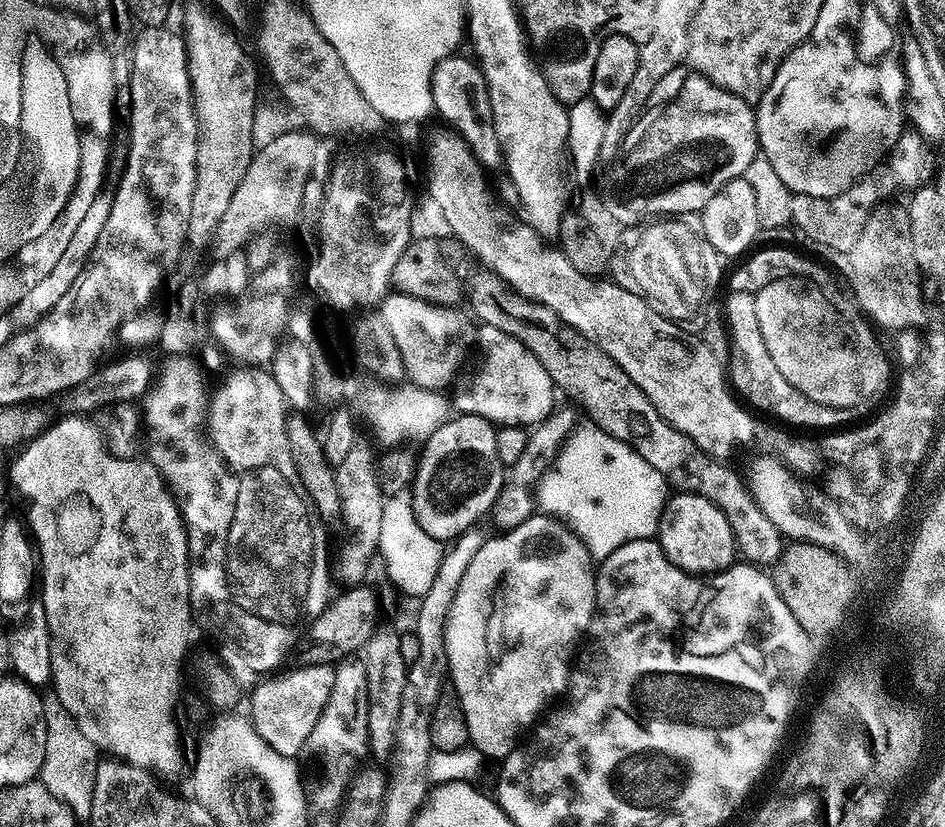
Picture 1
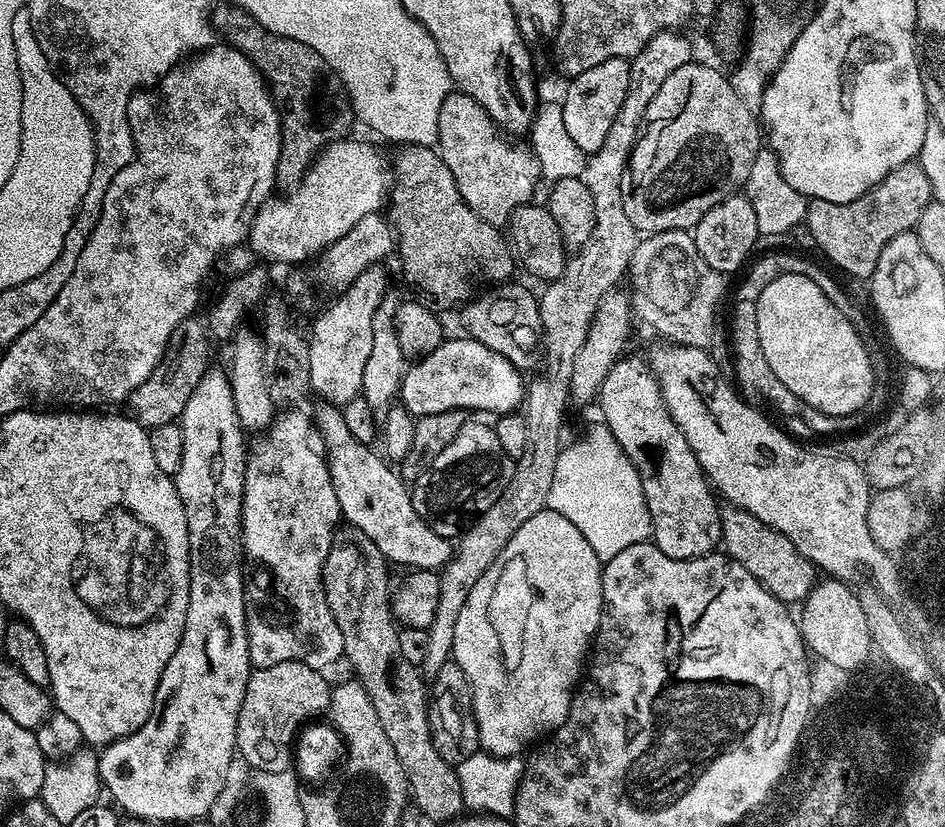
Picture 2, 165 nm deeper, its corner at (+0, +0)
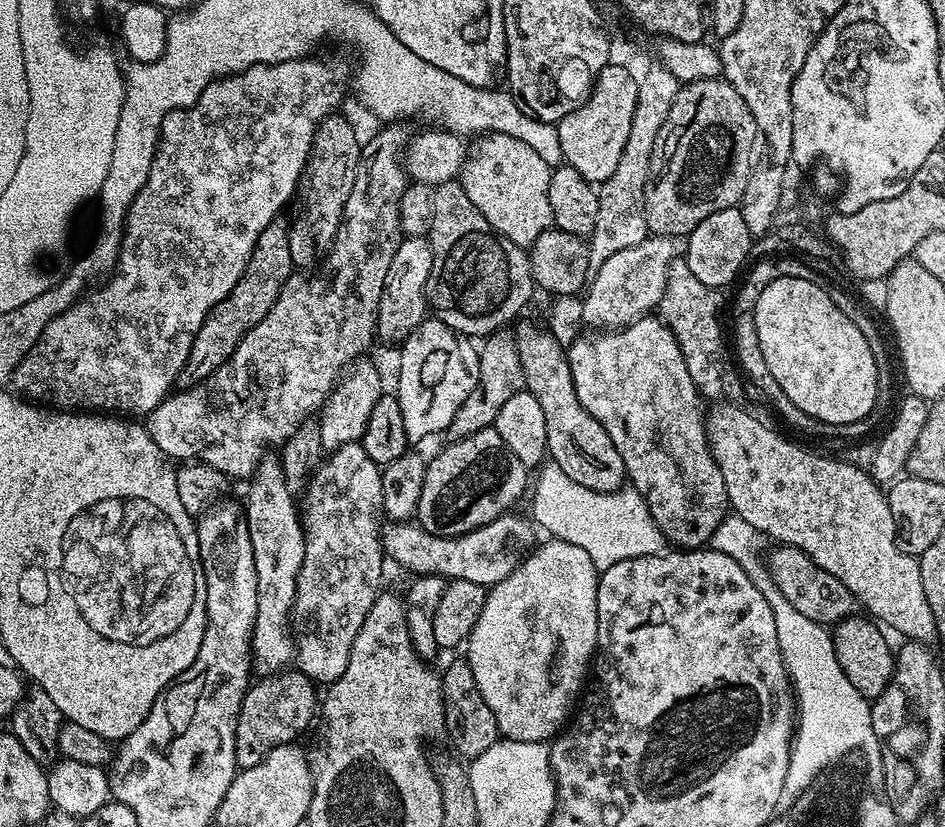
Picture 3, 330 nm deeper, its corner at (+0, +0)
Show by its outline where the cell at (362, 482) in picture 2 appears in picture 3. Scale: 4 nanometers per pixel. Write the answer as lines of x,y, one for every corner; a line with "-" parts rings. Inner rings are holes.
516,514
499,516
494,522
458,537
435,536
416,522
388,522
382,528
384,551
391,563
393,560
409,568
416,576
442,576
448,580
491,586
509,576
538,540
537,529
531,519
523,520
512,515

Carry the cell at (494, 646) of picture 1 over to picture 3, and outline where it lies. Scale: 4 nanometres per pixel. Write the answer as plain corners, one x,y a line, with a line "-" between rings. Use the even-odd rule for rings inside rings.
548,538
545,541
545,544
537,543
521,560
520,565
509,576
502,578
502,582
491,585
487,589
482,614
478,614
478,622
474,622
474,630
468,635
466,641
466,649
468,648
466,659
470,670
474,670
474,682
482,698
486,698
486,706
490,706
494,714
494,722
498,722
501,737
505,740
538,742
539,744
551,741
569,723
570,709
577,703
589,679
590,665
596,655
596,639
598,638
598,582
600,581
598,569
594,566
594,562
590,562
590,554
586,554
586,550
581,550
579,546
570,546
570,542
565,540

